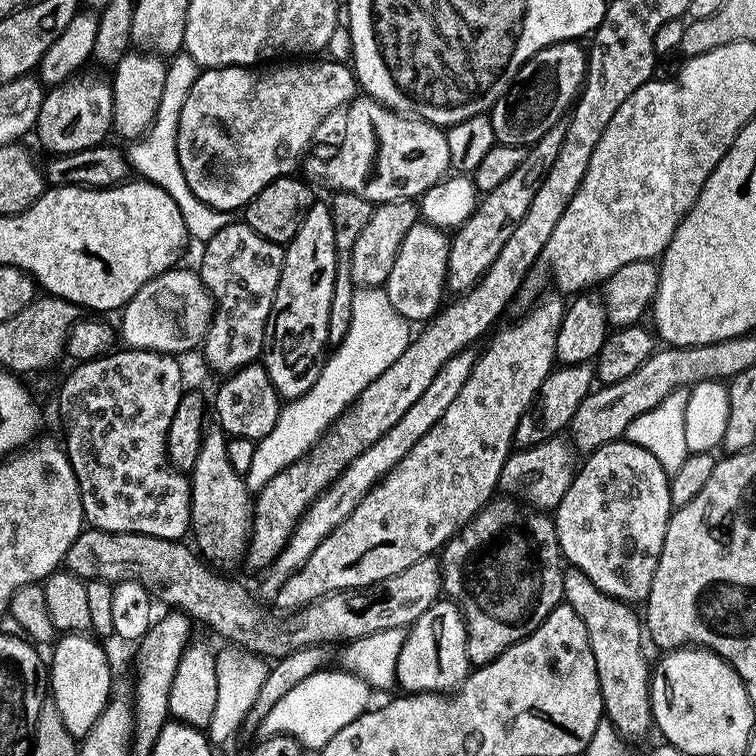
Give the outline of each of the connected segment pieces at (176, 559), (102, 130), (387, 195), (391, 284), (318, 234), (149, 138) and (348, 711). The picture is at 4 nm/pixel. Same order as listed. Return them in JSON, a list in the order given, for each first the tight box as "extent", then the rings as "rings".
[{"extent":[63,526,445,658],"rings":[[[88,526],[80,531],[78,538],[74,538],[70,550],[66,550],[63,567],[85,582],[90,580],[119,582],[128,577],[135,578],[159,603],[161,600],[162,603],[168,604],[164,606],[187,612],[193,621],[201,620],[202,623],[209,624],[218,635],[225,636],[225,641],[263,658],[270,657],[272,648],[276,654],[287,654],[295,652],[298,648],[329,646],[328,644],[340,646],[345,642],[366,638],[375,632],[391,628],[407,630],[412,627],[414,621],[422,618],[422,614],[426,614],[426,610],[430,610],[435,600],[441,599],[440,588],[445,587],[440,561],[435,555],[430,555],[414,562],[414,566],[406,566],[406,570],[390,574],[390,578],[382,578],[365,588],[345,588],[343,592],[329,592],[327,596],[315,600],[312,604],[305,604],[304,607],[289,611],[287,614],[277,614],[271,607],[268,609],[266,605],[259,604],[255,594],[246,585],[211,572],[208,569],[211,567],[186,545],[187,543],[178,540],[163,540],[143,536],[137,532],[103,532],[100,528]]]},{"extent":[34,70,114,155],"rings":[[[80,70],[60,84],[49,87],[44,94],[41,110],[38,111],[34,136],[40,139],[48,154],[70,155],[71,152],[103,145],[113,131],[112,111],[114,98],[112,86],[107,79],[95,76],[89,70]]]},{"extent":[320,94,452,206],"rings":[[[367,94],[357,95],[344,114],[344,137],[336,153],[320,168],[321,178],[332,190],[358,194],[377,206],[396,200],[415,201],[449,175],[452,163],[445,129],[393,112]]]},{"extent":[386,222,450,322],"rings":[[[419,222],[407,231],[386,283],[390,302],[404,320],[427,322],[441,310],[446,300],[450,248],[450,236],[445,229]]]},{"extent":[262,202,336,401],"rings":[[[313,202],[310,214],[306,214],[298,234],[284,248],[282,262],[282,278],[278,278],[278,290],[274,294],[274,306],[270,310],[268,329],[264,335],[264,351],[262,363],[270,374],[270,382],[274,382],[274,390],[281,401],[297,400],[302,394],[314,386],[320,377],[320,369],[324,367],[328,343],[328,327],[330,326],[330,302],[334,298],[334,278],[336,277],[336,247],[334,246],[334,218],[331,207],[327,203]]]},{"extent":[126,50,222,238],"rings":[[[181,50],[171,57],[170,63],[167,65],[168,73],[166,74],[165,92],[162,94],[161,104],[156,111],[156,122],[144,133],[143,137],[135,141],[136,144],[132,149],[127,149],[126,155],[129,164],[143,179],[150,183],[154,183],[162,188],[177,203],[178,210],[185,220],[185,229],[188,231],[189,237],[207,238],[218,234],[222,223],[221,213],[215,211],[210,206],[206,206],[206,202],[202,202],[198,198],[198,194],[194,194],[194,190],[190,190],[190,182],[186,182],[186,174],[182,174],[182,166],[178,162],[178,150],[176,149],[176,135],[178,134],[178,118],[182,114],[182,102],[186,102],[186,94],[190,94],[190,86],[194,86],[197,76],[200,75],[202,69],[200,65],[194,62],[194,58],[190,58],[188,53]]]},{"extent":[261,670,372,752],"rings":[[[340,670],[332,675],[326,682],[327,686],[314,686],[308,694],[308,700],[299,702],[299,710],[290,698],[279,700],[271,707],[261,719],[261,737],[267,738],[275,735],[287,735],[307,751],[319,752],[326,746],[334,735],[348,726],[355,718],[366,712],[371,705],[370,694],[372,688],[363,679]]]}]

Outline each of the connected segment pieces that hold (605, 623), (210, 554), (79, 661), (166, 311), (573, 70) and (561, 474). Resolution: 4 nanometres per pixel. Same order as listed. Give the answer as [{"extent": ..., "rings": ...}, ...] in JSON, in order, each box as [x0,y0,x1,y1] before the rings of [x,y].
[{"extent":[564,567,652,734],"rings":[[[569,567],[564,574],[564,600],[586,622],[586,634],[590,638],[590,650],[594,650],[594,666],[598,666],[598,686],[602,690],[604,710],[607,719],[615,724],[620,734],[626,732],[640,732],[644,727],[652,724],[652,701],[650,699],[650,668],[644,660],[644,644],[646,645],[646,632],[642,627],[641,617],[635,612],[631,603],[616,600],[608,596],[598,586],[586,578],[586,574],[577,568]]]},{"extent":[190,426,253,561],"rings":[[[218,426],[205,431],[200,453],[190,469],[192,485],[191,535],[196,535],[195,547],[205,561],[228,560],[236,551],[245,547],[252,530],[253,497],[244,485],[241,472],[230,466],[228,457],[229,437]]]},{"extent":[50,634,112,738],"rings":[[[64,634],[51,649],[50,700],[56,703],[55,715],[75,738],[87,736],[97,720],[105,715],[107,708],[104,707],[112,692],[112,668],[108,665],[108,656],[95,642],[88,634]]]},{"extent":[118,266,214,354],"rings":[[[175,266],[146,282],[122,309],[118,336],[130,348],[151,352],[181,354],[191,348],[199,349],[212,325],[214,301],[199,271]]]},{"extent":[490,40,588,149],"rings":[[[563,40],[546,46],[526,61],[517,74],[508,93],[496,100],[490,119],[494,126],[497,144],[509,144],[527,149],[538,142],[546,130],[565,119],[584,86],[584,71],[588,69],[585,49],[575,40]]]},{"extent":[499,438,578,510],"rings":[[[564,438],[543,440],[541,444],[536,444],[533,448],[513,451],[508,461],[502,466],[499,491],[523,502],[533,510],[555,510],[562,502],[577,471],[578,459],[576,460],[575,455],[577,456],[577,453],[573,445]]]}]

